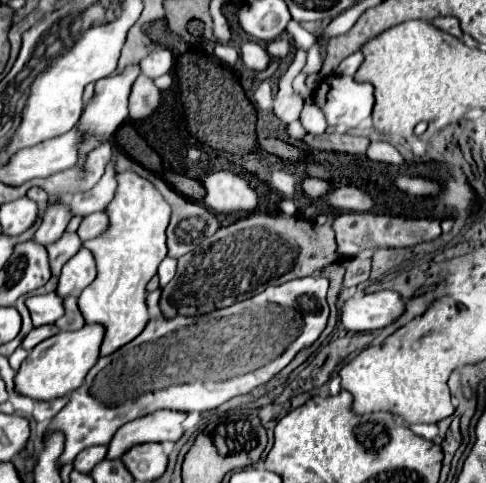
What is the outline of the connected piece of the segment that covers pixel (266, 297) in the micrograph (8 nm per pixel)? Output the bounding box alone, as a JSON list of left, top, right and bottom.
[45,276,329,466]

